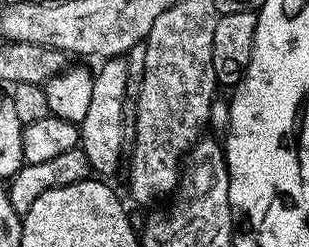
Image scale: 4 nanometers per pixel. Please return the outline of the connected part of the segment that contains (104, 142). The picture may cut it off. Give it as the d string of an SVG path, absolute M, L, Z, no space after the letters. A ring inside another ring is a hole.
M107 58L102 61L103 69L94 73L95 81L93 82L93 94L89 101L89 110L85 114L85 118L79 124L79 138L85 158L89 158L89 166L92 173L99 178L111 178L115 171L119 168L119 159L124 159L125 147L122 138L125 131L125 122L123 115L125 109L122 104L125 102L125 82L129 78L129 70L127 69L126 59L123 58Z

